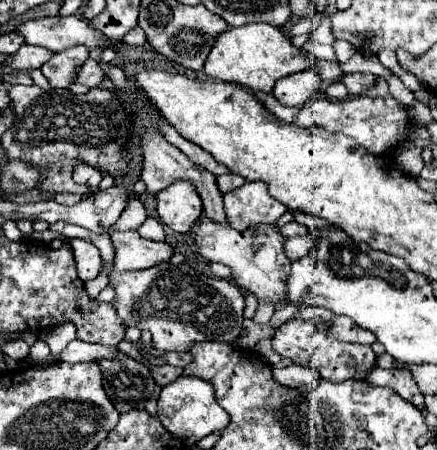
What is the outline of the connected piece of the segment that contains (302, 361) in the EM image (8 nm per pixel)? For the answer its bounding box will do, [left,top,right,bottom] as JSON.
[272,319,376,383]

